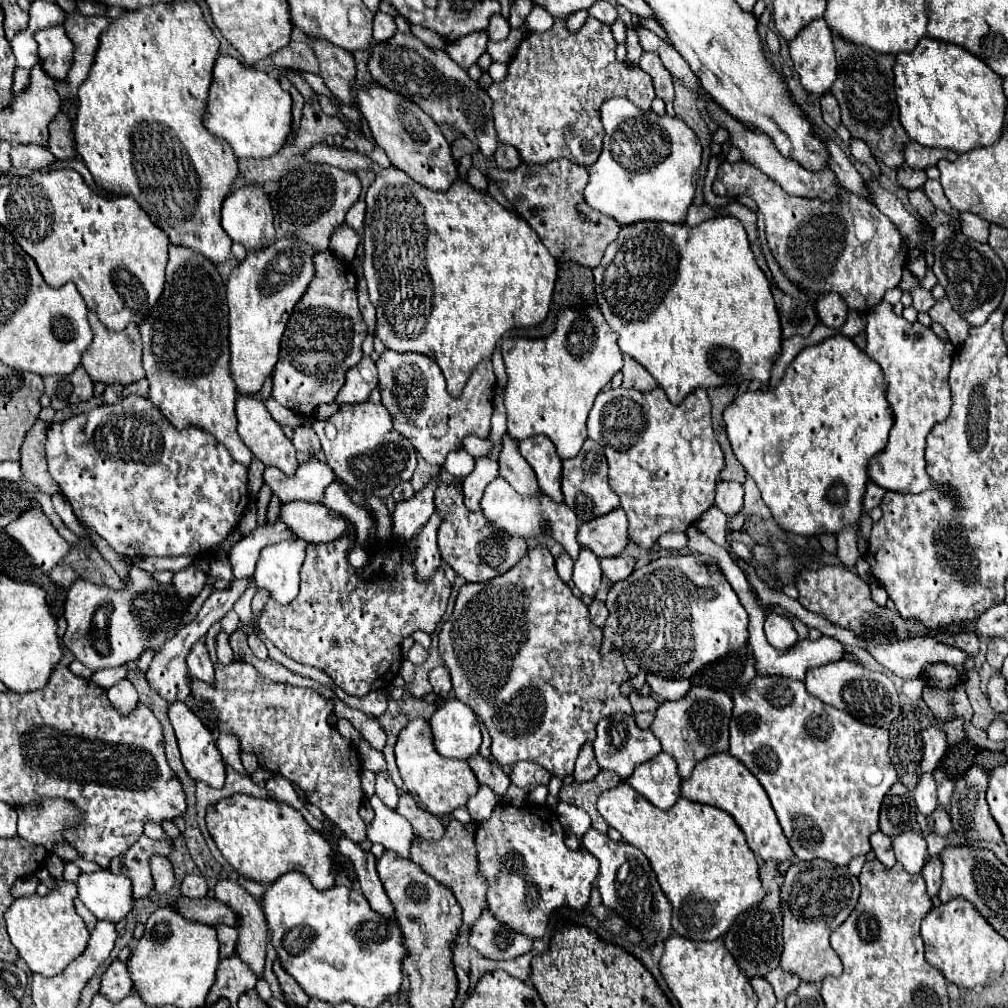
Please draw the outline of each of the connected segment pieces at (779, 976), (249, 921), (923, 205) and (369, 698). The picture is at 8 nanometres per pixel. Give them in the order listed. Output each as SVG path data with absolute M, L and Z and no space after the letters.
M777 967L775 971L769 971L769 973L765 975L765 979L773 985L777 999L785 999L785 997L787 997L791 991L795 991L797 985L799 985L799 977L797 977L795 973L783 971L781 967Z
M221 879L215 885L215 895L219 901L229 905L241 919L237 955L263 977L265 965L265 941L267 941L267 921L261 903L253 899L239 883L231 879Z
M923 189L911 191L911 193L909 193L909 203L911 203L911 207L919 213L919 217L925 219L925 221L929 221L929 219L933 217L933 213L935 213L933 203L931 203L929 197L923 193Z
M340 687L334 690L336 695L340 695L340 699L348 699L348 705L354 709L363 711L370 717L377 718L383 714L388 706L388 700L385 696L385 689L369 692L364 698L351 696L343 691Z

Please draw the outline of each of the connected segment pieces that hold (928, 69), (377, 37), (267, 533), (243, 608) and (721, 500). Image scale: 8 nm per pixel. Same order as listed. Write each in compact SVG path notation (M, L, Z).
M923 37L911 53L897 55L893 73L897 105L901 111L901 125L913 141L923 143L925 147L945 147L957 153L965 153L975 147L993 145L999 139L1005 125L1003 117L1007 105L1007 97L1003 95L1001 87L1003 79L967 49L931 37Z
M377 11L375 19L373 19L373 41L383 43L383 39L391 39L391 35L395 35L395 31L397 31L395 19Z
M275 521L265 527L257 527L255 531L241 537L229 551L229 563L235 579L247 579L253 575L259 553L263 547L279 543L283 539L295 539L295 535L283 525L283 521Z
M251 579L251 587L247 587L245 595L239 597L239 601L237 601L235 607L233 607L235 613L239 615L239 619L241 619L243 623L255 621L255 619L253 619L253 611L251 611L251 599L253 599L253 595L255 595L255 581Z
M721 481L715 489L715 505L725 515L735 515L743 509L743 485L735 481Z

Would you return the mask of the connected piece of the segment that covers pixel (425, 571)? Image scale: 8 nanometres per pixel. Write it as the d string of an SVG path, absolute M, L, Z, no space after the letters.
M433 513L429 523L421 527L417 539L417 553L415 553L415 571L419 579L431 577L431 573L441 565L441 553L437 547L437 529L441 525L441 517Z

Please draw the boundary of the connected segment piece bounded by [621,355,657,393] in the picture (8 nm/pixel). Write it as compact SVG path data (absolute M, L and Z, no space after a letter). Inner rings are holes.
M623 355L623 387L631 387L631 389L639 389L639 391L651 391L657 387L657 381L653 379L653 375L649 371L645 371L643 365L639 365L633 357Z

